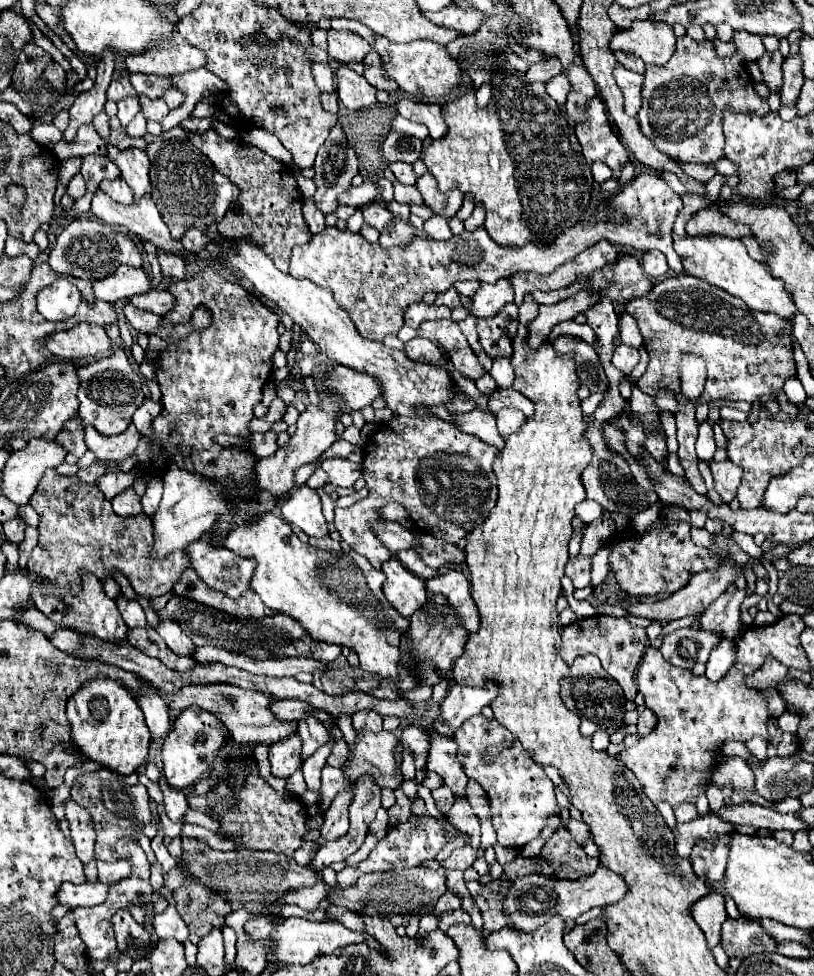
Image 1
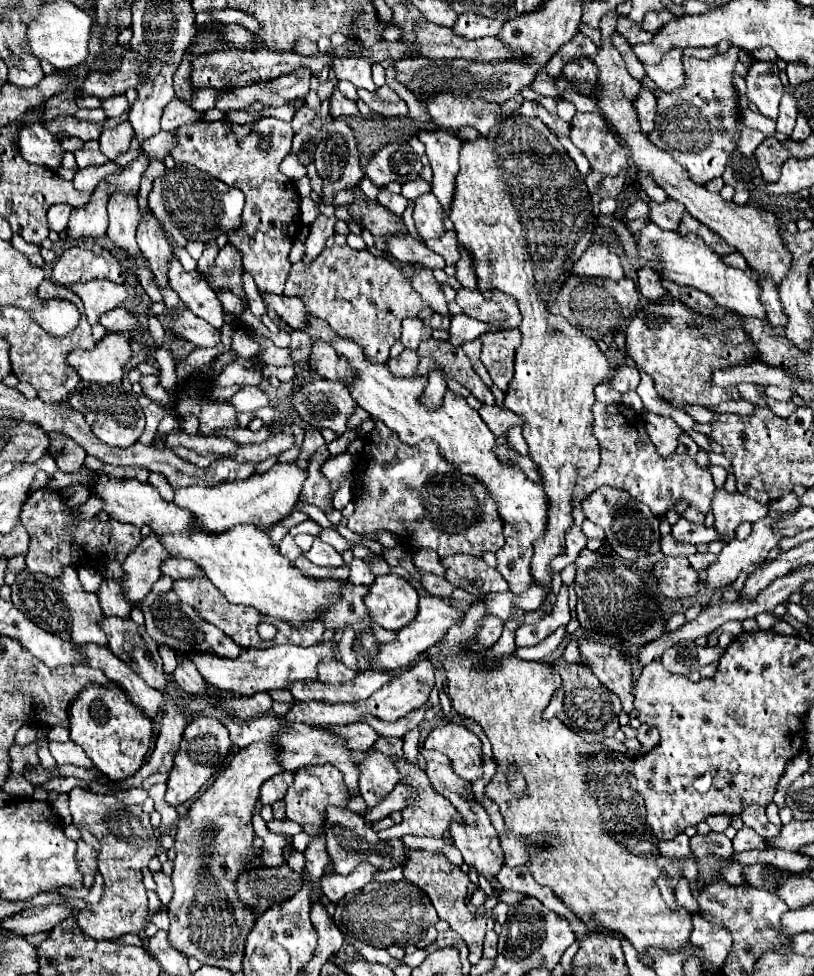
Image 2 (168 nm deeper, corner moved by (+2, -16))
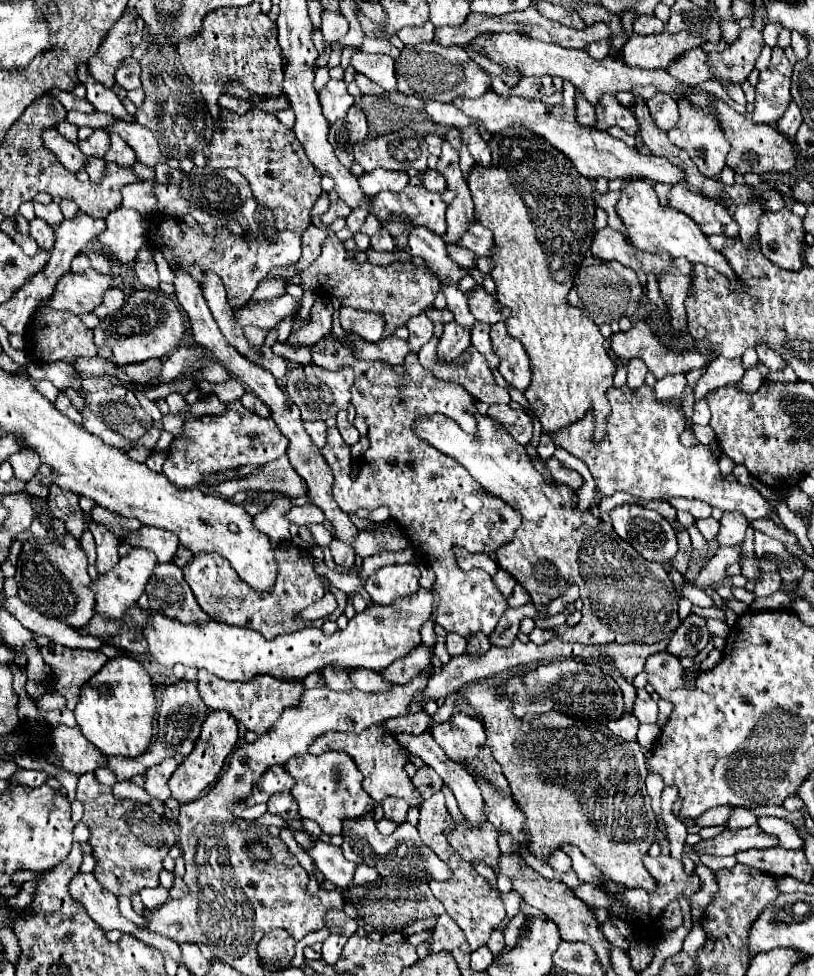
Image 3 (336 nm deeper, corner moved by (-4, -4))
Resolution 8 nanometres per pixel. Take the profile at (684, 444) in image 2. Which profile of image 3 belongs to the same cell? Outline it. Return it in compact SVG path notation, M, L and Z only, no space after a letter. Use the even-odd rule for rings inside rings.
M694 426L694 434L696 434L696 438L698 438L702 444L706 444L706 446L716 440L714 430L712 430L710 426Z

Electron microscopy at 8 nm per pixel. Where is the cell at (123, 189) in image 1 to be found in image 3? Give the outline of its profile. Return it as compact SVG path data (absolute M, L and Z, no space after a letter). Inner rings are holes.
M154 180L134 182L122 188L122 206L134 208L136 212L156 212L158 198L154 194Z

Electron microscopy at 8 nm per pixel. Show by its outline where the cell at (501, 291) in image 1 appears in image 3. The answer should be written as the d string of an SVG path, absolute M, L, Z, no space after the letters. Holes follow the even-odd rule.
M448 322L448 324L444 324L444 334L442 334L442 338L438 342L438 348L436 348L438 360L452 362L468 346L470 346L470 332L468 332L468 328L460 328L456 322Z

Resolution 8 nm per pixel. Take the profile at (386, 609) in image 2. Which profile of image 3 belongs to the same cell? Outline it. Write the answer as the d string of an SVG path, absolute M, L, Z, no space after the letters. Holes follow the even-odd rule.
M392 564L372 572L364 584L372 602L392 604L398 598L414 594L420 586L420 570L414 564Z

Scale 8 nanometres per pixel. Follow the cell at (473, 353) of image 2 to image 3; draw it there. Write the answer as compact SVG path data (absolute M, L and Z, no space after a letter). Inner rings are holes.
M476 322L474 328L472 328L472 346L486 356L490 368L498 368L500 360L492 348L492 342L490 342L490 324L484 324L484 322Z

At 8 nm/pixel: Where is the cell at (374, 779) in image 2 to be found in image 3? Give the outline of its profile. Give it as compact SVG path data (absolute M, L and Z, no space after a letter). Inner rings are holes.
M386 798L386 804L382 804L384 808L384 816L388 820L394 820L396 824L402 824L408 816L408 804L406 800L398 800L398 798Z

